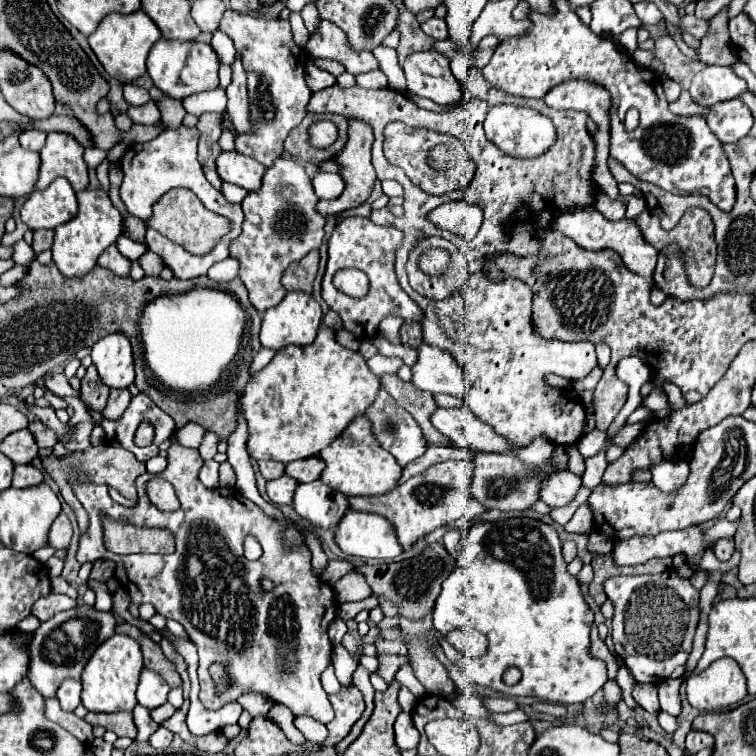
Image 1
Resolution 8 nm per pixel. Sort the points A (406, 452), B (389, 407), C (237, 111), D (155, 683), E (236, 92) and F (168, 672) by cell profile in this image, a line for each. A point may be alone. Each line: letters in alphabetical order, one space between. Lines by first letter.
A B
C E
D
F

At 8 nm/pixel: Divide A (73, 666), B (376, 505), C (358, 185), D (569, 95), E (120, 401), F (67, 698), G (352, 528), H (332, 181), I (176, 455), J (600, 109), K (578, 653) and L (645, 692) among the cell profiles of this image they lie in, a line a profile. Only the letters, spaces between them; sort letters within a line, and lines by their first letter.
A
B
C
D J
E
F
G
H
I
K
L

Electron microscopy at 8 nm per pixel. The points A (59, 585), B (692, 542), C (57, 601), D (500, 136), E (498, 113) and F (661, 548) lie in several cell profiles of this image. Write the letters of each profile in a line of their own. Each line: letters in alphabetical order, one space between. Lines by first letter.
A
B F
C
D E

